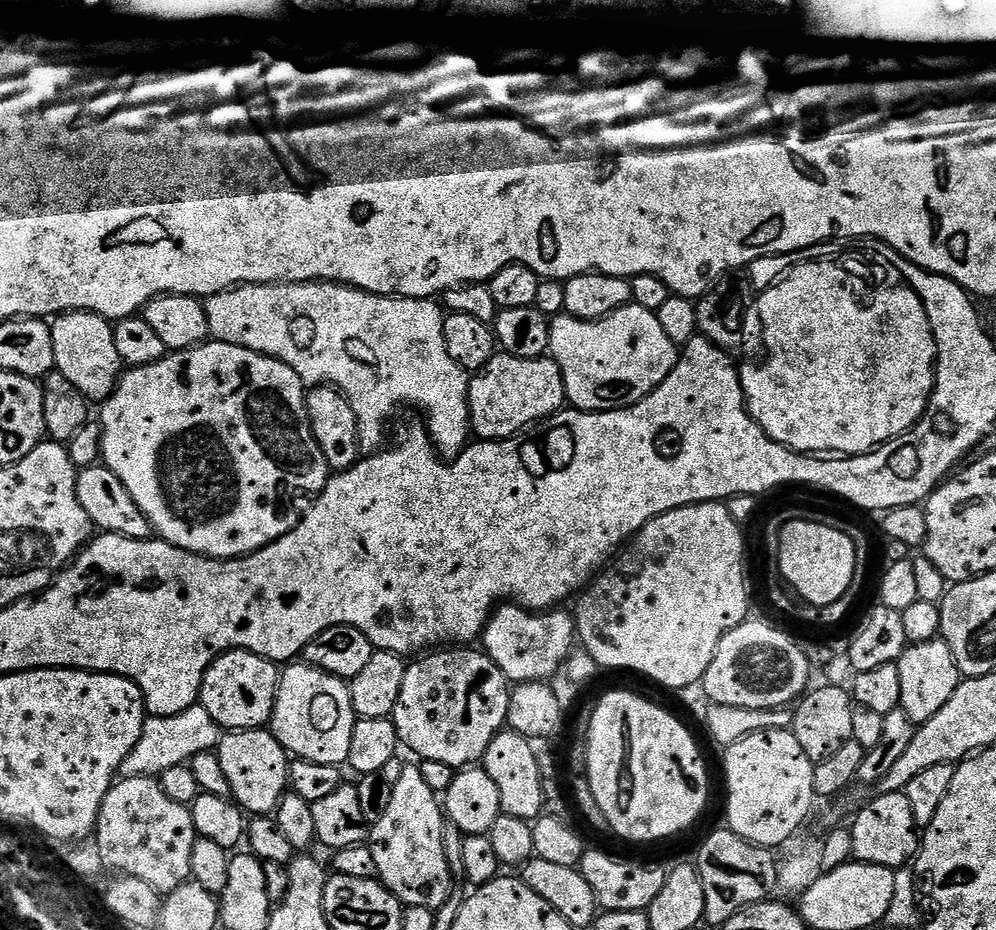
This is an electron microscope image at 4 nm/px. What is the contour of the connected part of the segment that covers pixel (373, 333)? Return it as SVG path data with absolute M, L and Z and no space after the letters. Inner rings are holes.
M317 282L289 286L241 286L209 299L206 307L208 330L213 341L273 356L293 368L305 385L331 386L343 394L356 415L361 453L375 453L383 445L380 443L384 440L384 427L399 408L417 408L424 412L427 434L437 453L451 462L470 443L470 376L450 358L446 350L446 316L440 313L441 305L437 304L432 300L371 296L368 292L359 292L342 284Z

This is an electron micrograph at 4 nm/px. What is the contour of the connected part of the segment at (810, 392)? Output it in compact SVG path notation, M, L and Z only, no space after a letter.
M825 267L793 272L793 276L763 289L756 304L768 357L753 372L745 371L740 377L744 403L756 425L774 442L797 454L837 454L846 458L860 457L911 432L928 411L928 400L936 386L936 376L931 373L930 319L924 318L926 313L920 312L915 297L893 292L876 307L865 310L853 304L840 272Z

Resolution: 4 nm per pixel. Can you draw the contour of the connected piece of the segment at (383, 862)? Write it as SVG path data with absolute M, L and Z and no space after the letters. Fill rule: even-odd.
M419 767L402 769L400 777L395 777L390 806L382 822L370 828L370 847L380 883L405 906L426 906L439 910L454 890L445 843L446 816L437 793L426 786L426 778L422 778Z

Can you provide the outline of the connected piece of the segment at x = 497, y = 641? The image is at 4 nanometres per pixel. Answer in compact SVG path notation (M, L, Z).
M508 602L503 606L497 607L495 611L491 613L488 625L486 625L482 633L482 648L487 656L502 670L502 674L506 674L506 678L513 685L551 681L553 679L551 676L554 675L559 668L561 671L561 669L567 665L568 658L572 655L574 645L578 640L576 621L571 611L560 611L564 610L533 612L527 608L522 608Z

